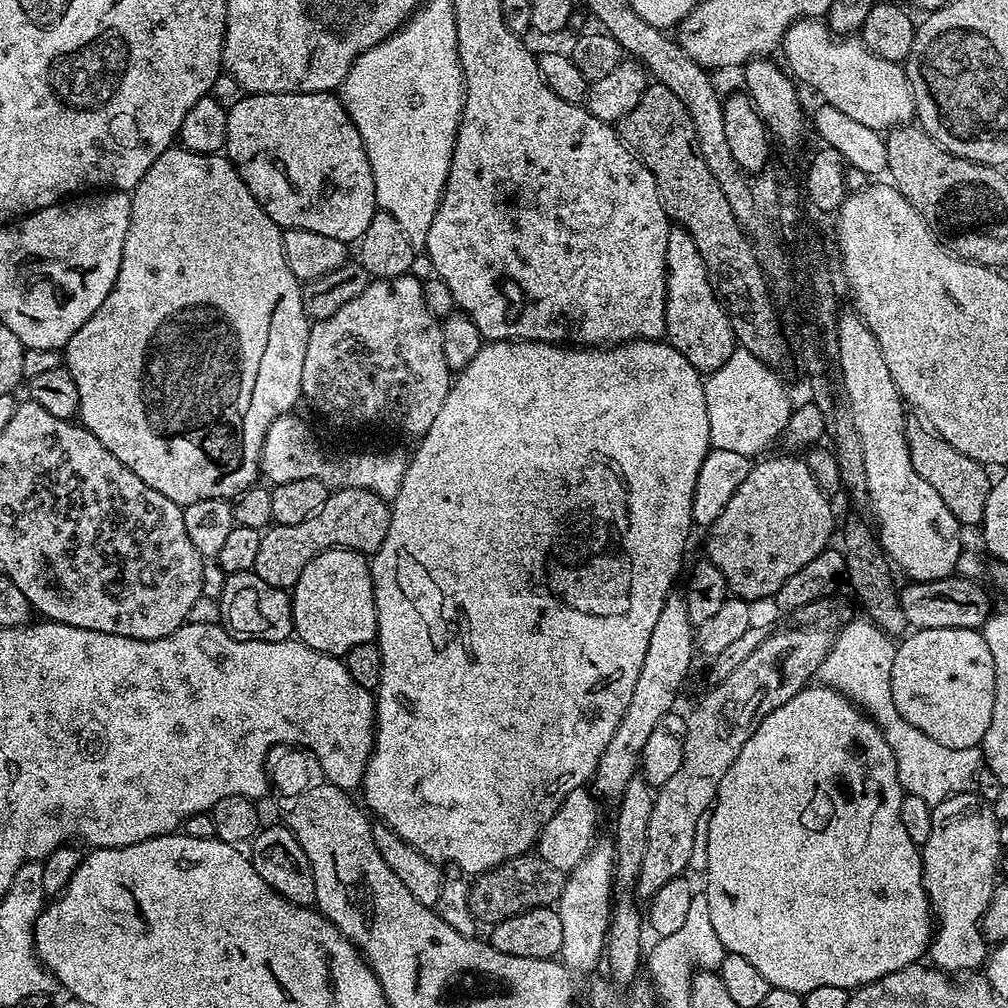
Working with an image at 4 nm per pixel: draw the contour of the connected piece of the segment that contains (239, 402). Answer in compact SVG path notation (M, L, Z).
M179 146L168 148L158 162L146 170L142 182L131 189L130 195L130 226L126 230L126 246L122 246L118 278L110 294L106 294L106 302L94 310L86 326L70 338L68 347L62 352L63 363L78 386L79 423L90 430L90 434L94 434L94 438L98 438L98 442L102 442L102 446L122 462L122 466L142 478L146 486L158 490L158 494L166 494L170 502L183 506L199 500L235 498L257 483L262 472L264 439L273 424L281 416L291 413L295 409L292 407L302 400L302 362L306 359L310 321L302 306L301 281L296 279L287 264L282 229L272 221L270 214L266 214L266 210L262 210L262 206L258 206L254 194L250 194L246 182L242 182L227 155L207 156Z

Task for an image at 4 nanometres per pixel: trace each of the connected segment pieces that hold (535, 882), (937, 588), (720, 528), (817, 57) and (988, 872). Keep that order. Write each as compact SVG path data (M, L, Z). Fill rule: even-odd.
M538 854L515 856L488 872L479 873L471 881L468 890L470 910L481 925L501 924L506 918L529 912L531 908L555 905L560 898L564 878L565 873L554 870L554 866L550 866L550 862L546 862Z
M953 574L941 580L917 580L905 583L905 588L901 587L898 592L900 609L902 614L906 614L906 622L909 629L915 630L942 630L943 628L974 628L983 629L989 616L994 611L994 604L988 601L988 596L984 593L984 588L975 579L968 579L959 574Z
M774 456L763 460L753 463L750 474L742 478L742 486L730 494L726 508L712 524L707 525L708 537L704 540L704 548L708 551L705 552L706 558L718 566L722 578L726 578L729 593L749 602L775 597L790 574L798 574L806 562L818 558L818 554L829 547L831 540L828 539L832 536L832 504L828 501L831 499L818 486L803 458L794 460L790 456Z
M819 19L800 20L786 30L783 52L787 71L801 85L809 84L827 107L842 110L842 114L870 130L884 134L915 117L907 71L900 64L878 58L878 54L864 47L863 39L834 38L827 23Z
M975 791L954 794L932 809L932 829L930 838L922 846L920 863L924 870L924 889L928 895L928 903L932 905L934 931L930 945L931 963L941 972L964 974L985 963L990 945L984 939L980 922L984 918L986 906L992 901L998 883L996 867L1000 864L1000 824L994 818L992 805Z

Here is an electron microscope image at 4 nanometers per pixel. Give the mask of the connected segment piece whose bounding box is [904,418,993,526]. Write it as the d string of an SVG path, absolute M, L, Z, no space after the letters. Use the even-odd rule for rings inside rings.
M919 418L905 419L904 437L910 450L910 466L914 466L914 470L918 470L918 474L922 474L922 478L926 478L926 482L930 482L934 490L938 490L942 502L946 502L946 510L954 514L961 526L983 525L986 498L993 485L993 481L988 480L989 469L974 458L966 458L966 454L954 450L950 442L943 440Z

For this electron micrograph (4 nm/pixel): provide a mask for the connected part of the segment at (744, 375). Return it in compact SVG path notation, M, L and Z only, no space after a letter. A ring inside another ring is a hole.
M737 347L730 358L718 366L718 370L707 373L704 380L704 416L710 418L712 448L756 458L779 432L781 435L787 429L794 404L788 401L788 392L775 372L771 365Z

